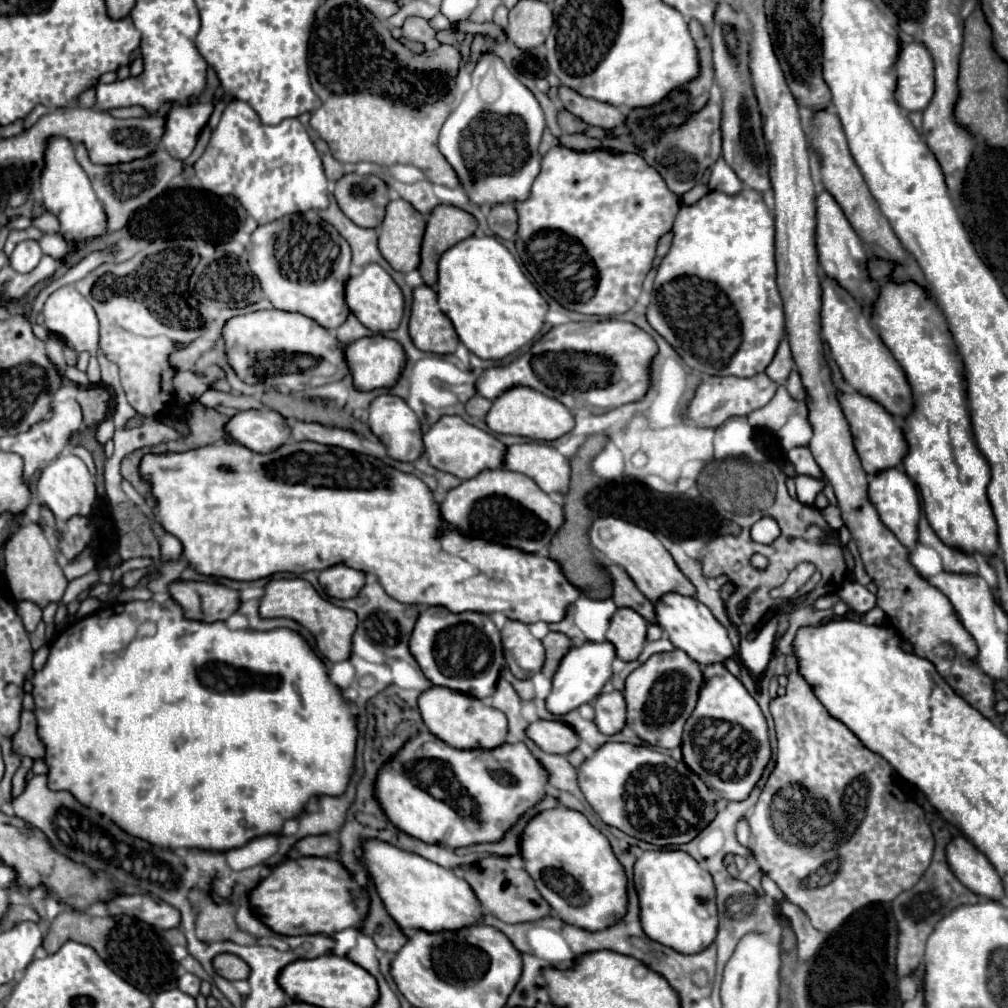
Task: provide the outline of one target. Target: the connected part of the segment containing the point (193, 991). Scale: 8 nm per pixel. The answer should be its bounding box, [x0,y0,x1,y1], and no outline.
[178,974,200,998]

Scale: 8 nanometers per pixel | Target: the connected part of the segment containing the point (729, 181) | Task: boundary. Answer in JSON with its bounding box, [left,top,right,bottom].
[708,156,742,194]

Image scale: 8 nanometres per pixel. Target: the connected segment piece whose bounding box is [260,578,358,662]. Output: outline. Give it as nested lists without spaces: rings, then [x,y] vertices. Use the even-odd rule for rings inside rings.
[[[302,578],[270,580],[260,598],[260,618],[290,618],[304,626],[316,640],[316,648],[330,662],[342,662],[350,658],[350,640],[356,630],[356,614],[346,608],[338,608],[332,602],[318,596],[310,582]]]

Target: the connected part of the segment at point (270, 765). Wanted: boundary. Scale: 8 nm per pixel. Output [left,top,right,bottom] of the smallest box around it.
[32,600,358,852]

